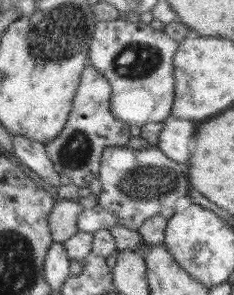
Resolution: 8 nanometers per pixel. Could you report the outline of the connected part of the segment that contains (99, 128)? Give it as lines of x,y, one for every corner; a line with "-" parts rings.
86,64
66,124
61,133
45,145
46,153
59,174
62,185
87,188
93,179
98,178
104,149
128,145
130,138
128,125
113,115
110,110
110,99
111,84
103,76
103,72
91,64

